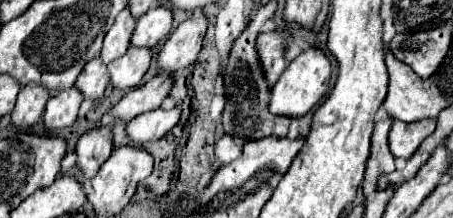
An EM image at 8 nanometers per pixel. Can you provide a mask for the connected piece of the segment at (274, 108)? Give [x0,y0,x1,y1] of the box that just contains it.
[269,45,333,117]

